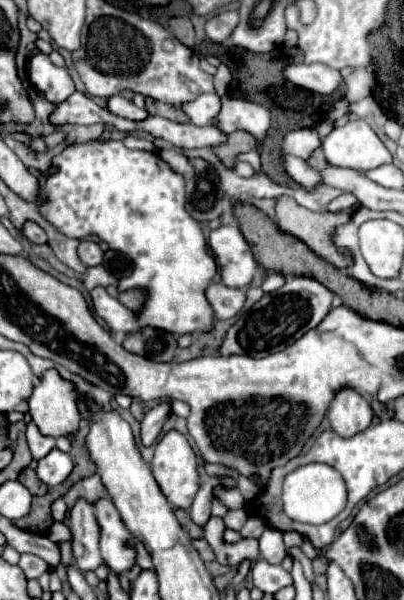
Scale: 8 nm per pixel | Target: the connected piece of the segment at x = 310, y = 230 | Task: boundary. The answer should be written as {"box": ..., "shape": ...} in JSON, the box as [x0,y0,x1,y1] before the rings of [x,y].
{"box":[276,196,352,270],"shape":[[[280,196],[278,198],[278,204],[276,204],[276,222],[278,222],[278,228],[298,240],[302,240],[316,256],[324,258],[328,264],[344,270],[352,264],[352,258],[344,252],[340,252],[334,244],[332,244],[332,234],[334,234],[334,228],[340,226],[340,224],[346,224],[350,220],[350,210],[344,210],[344,212],[312,212],[304,206],[298,206],[294,198],[290,196]]]}

